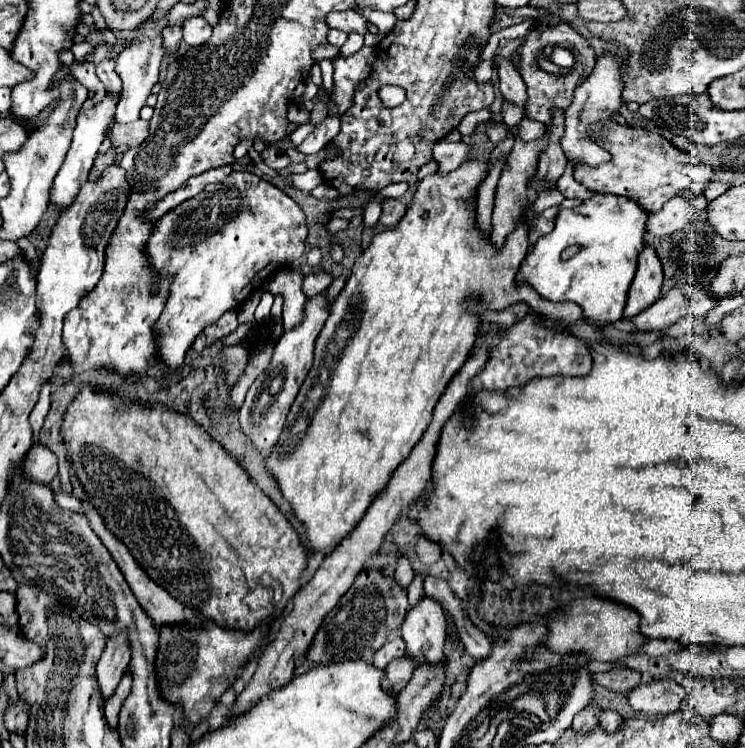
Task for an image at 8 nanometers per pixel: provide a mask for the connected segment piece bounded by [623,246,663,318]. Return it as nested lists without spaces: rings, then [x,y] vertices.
[[[647,246],[643,254],[639,254],[639,268],[635,272],[633,284],[627,294],[627,304],[623,310],[623,318],[633,318],[645,308],[649,308],[661,292],[663,284],[663,268],[659,258],[655,256],[655,250]]]

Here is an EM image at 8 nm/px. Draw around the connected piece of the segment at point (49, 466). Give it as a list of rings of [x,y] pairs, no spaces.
[[[35,444],[23,462],[23,476],[31,482],[49,484],[57,474],[57,456],[41,444]]]

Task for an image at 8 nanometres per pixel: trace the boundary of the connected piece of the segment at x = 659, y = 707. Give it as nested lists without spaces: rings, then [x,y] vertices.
[[[653,680],[651,684],[641,684],[629,692],[627,704],[645,716],[673,714],[685,700],[685,690],[673,680]]]

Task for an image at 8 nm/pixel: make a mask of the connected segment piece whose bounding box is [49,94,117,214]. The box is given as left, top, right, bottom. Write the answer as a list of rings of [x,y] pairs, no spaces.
[[[105,96],[105,100],[101,104],[97,104],[93,110],[87,110],[83,114],[77,116],[77,128],[73,132],[73,142],[71,148],[67,152],[67,158],[59,170],[59,174],[55,176],[55,182],[51,186],[51,194],[49,194],[49,204],[57,210],[57,214],[61,214],[67,206],[71,206],[71,202],[75,202],[81,186],[87,182],[89,178],[89,170],[93,166],[93,160],[97,156],[97,150],[103,142],[103,134],[107,130],[107,126],[113,122],[115,116],[115,106],[117,106],[117,98],[115,96]]]

